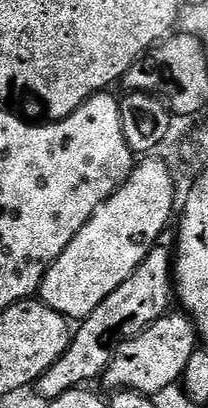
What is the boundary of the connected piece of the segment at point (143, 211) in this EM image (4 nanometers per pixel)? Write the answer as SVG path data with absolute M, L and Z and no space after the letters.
M143 158L136 163L127 181L110 198L101 202L97 210L93 210L89 222L81 226L77 238L65 246L63 253L43 275L43 281L39 283L38 299L57 310L57 314L67 317L68 321L86 320L89 314L93 314L93 310L97 310L97 306L101 306L101 302L105 302L105 298L109 298L109 294L113 294L113 290L117 290L117 286L121 286L121 282L125 282L125 278L129 278L129 274L133 274L133 270L137 270L137 266L141 266L141 262L145 262L149 250L160 243L162 236L159 235L166 230L171 220L171 211L174 208L176 211L177 200L175 204L175 180L171 177L170 166L163 160L153 159Z

